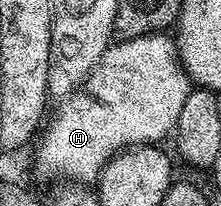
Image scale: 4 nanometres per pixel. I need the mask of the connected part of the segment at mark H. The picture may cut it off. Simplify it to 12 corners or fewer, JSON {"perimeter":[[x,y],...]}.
{"perimeter":[[169,34],[110,43],[40,129],[32,167],[89,186],[177,127]]}

